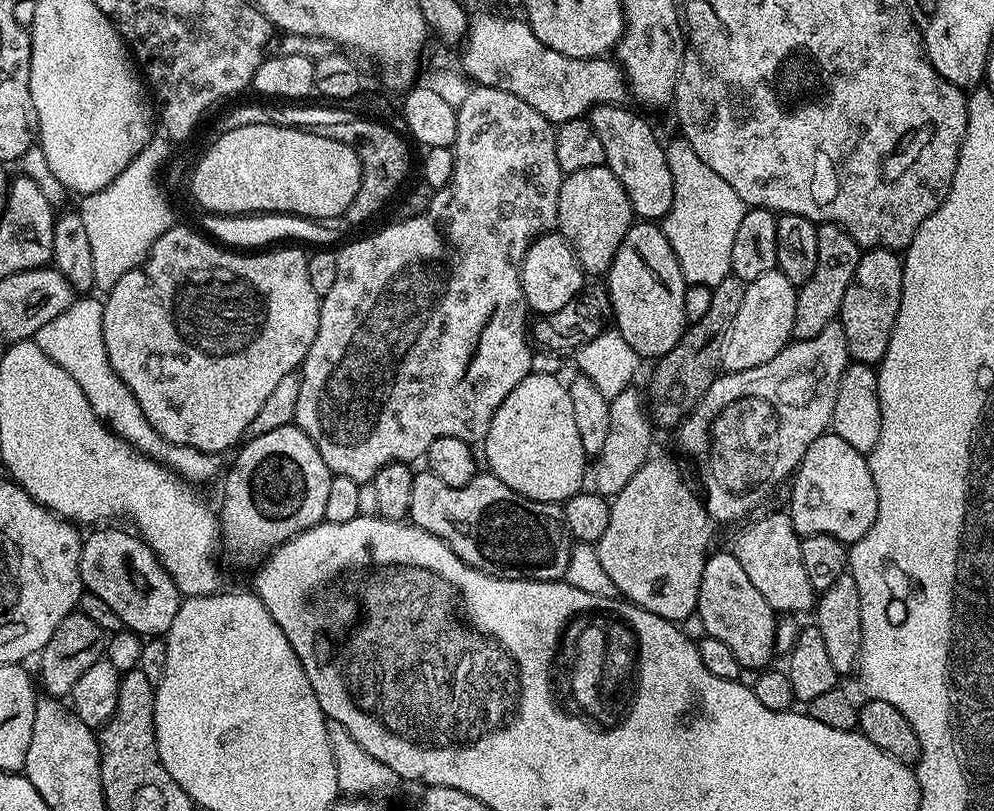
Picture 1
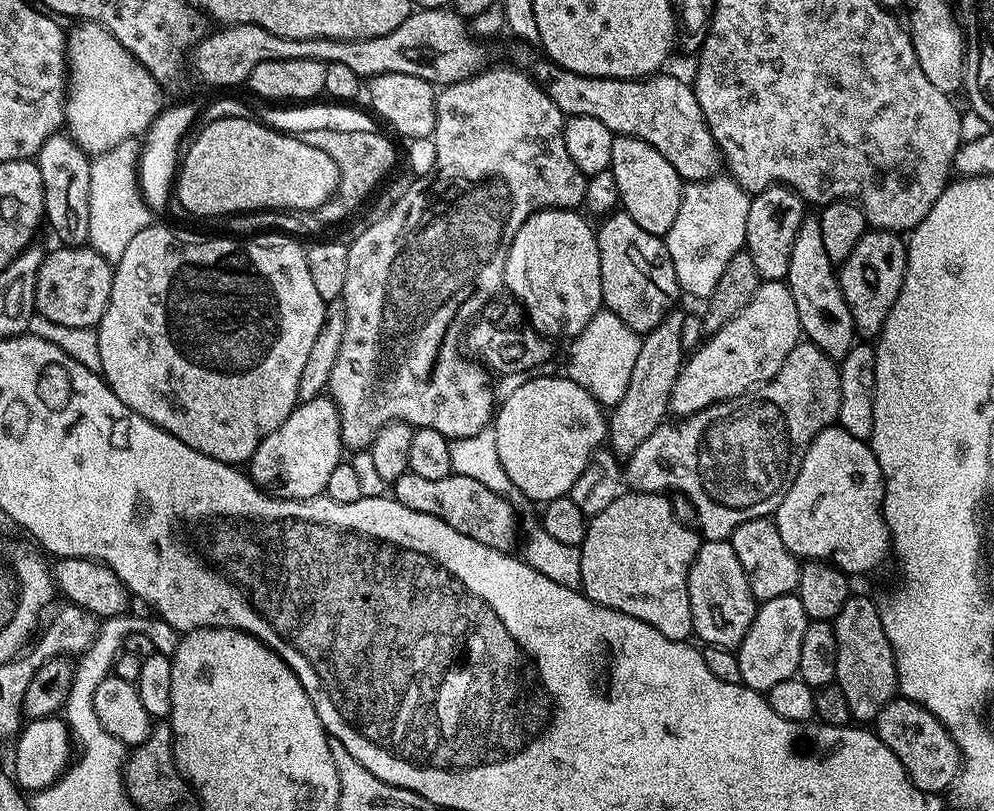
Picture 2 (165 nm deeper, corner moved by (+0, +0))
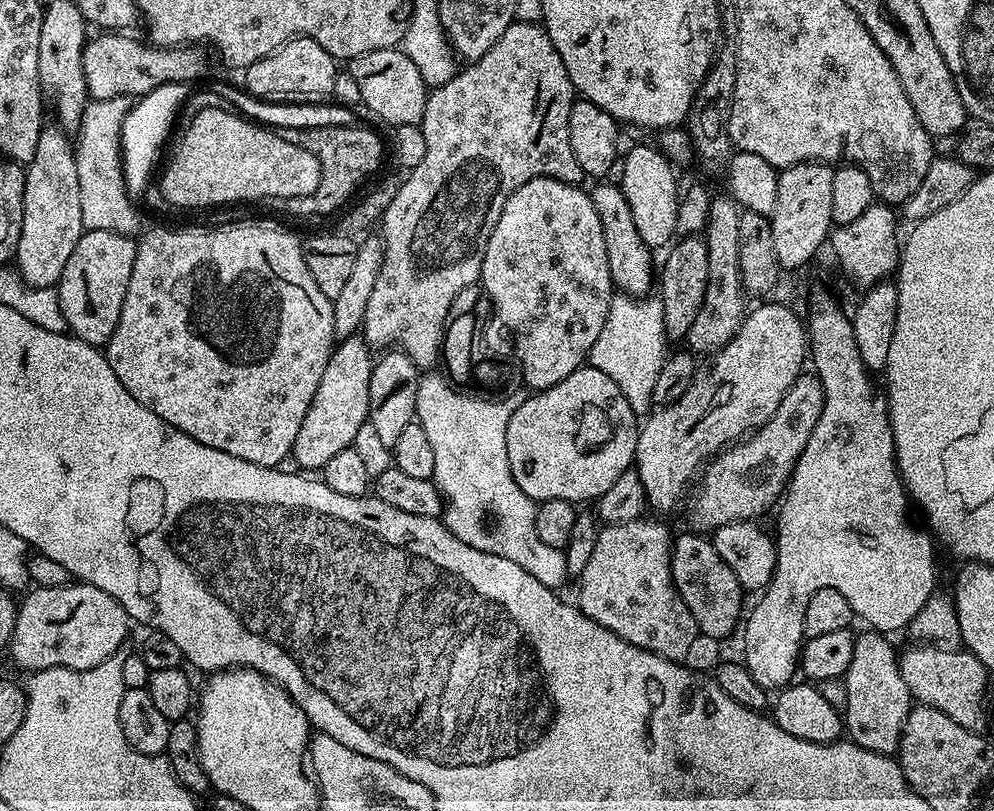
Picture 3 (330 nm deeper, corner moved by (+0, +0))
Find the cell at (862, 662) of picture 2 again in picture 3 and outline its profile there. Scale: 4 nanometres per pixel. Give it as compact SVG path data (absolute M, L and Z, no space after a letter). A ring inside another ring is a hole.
M864 630L854 642L854 658L842 677L846 686L846 710L842 714L846 736L851 743L874 754L892 756L900 747L902 726L914 707L906 678L902 678L898 648L885 633Z

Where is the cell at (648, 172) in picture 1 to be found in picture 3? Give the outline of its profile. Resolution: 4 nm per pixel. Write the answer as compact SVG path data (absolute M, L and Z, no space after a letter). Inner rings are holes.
M636 144L622 156L625 169L620 189L626 194L626 202L630 205L630 215L634 217L634 227L642 237L642 242L653 250L667 249L677 235L678 212L681 204L681 189L676 189L676 172L673 161L660 150L648 144Z

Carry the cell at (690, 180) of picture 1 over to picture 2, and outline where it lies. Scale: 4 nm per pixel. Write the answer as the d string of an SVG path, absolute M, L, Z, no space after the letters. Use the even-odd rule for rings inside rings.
M724 174L685 185L678 215L664 241L674 262L675 276L686 296L706 300L722 278L727 263L744 248L750 200L751 195Z

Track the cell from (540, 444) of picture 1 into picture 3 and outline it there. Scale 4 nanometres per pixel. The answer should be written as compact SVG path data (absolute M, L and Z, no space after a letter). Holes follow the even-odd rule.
M591 366L574 370L574 374L562 378L562 382L533 391L531 395L512 412L510 426L506 426L506 454L514 482L537 502L550 498L573 502L599 500L624 472L633 467L636 458L640 424L634 410L630 410L630 402L622 398L622 390L614 386L612 379Z

